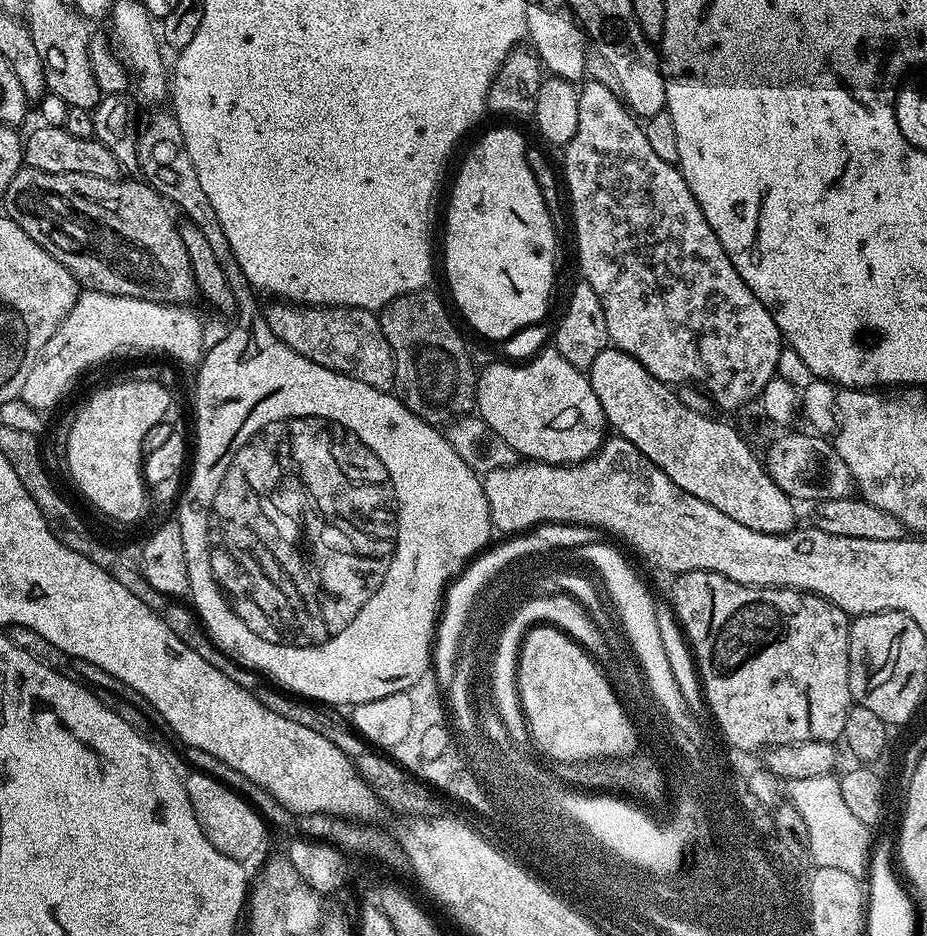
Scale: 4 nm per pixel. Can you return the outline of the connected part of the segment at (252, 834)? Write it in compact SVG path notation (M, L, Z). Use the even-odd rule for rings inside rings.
M194 770L184 780L184 789L190 798L191 809L199 828L207 840L224 857L240 863L249 863L266 840L267 823L248 801L209 774Z

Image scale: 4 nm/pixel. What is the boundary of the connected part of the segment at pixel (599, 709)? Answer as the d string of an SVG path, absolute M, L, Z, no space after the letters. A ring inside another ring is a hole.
M537 626L524 637L518 649L518 685L529 733L553 756L572 760L592 755L600 762L609 753L637 751L597 661L560 629Z

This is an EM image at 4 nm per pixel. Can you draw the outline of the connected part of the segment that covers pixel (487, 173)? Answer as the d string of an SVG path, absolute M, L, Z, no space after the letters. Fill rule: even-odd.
M492 128L472 148L472 153L460 164L460 173L452 184L452 197L448 200L448 221L444 224L444 276L452 291L452 300L464 320L480 336L488 340L504 340L531 324L536 324L548 312L548 299L552 296L552 279L556 276L556 228L552 225L553 213L542 198L542 190L528 165L529 145L516 128Z

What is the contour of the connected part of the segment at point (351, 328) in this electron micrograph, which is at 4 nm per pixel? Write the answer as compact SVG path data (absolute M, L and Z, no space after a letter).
M272 302L268 313L262 318L274 330L274 334L290 350L302 354L302 358L310 358L310 362L318 362L318 366L326 366L335 372L346 374L358 382L366 382L366 386L374 386L383 392L392 392L396 387L396 363L394 354L386 342L380 329L380 322L376 312L367 312L364 308L342 308L339 306L313 306L311 304L297 304L295 302Z

